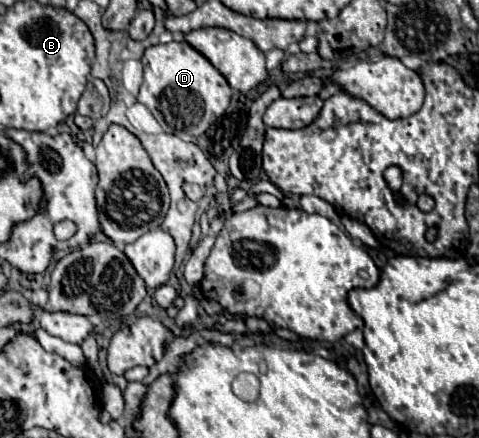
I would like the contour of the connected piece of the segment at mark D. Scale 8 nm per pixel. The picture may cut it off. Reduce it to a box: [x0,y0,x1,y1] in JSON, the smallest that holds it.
[137,41,231,137]

